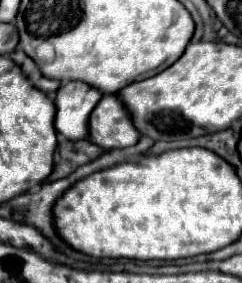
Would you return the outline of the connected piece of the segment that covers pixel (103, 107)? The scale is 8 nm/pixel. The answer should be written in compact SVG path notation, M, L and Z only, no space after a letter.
M104 95L100 99L100 103L96 105L96 109L92 111L92 119L90 119L90 139L106 149L124 149L124 147L132 147L140 141L140 131L136 131L134 123L132 123L132 115L128 111L128 107L124 105L124 101L118 95Z

